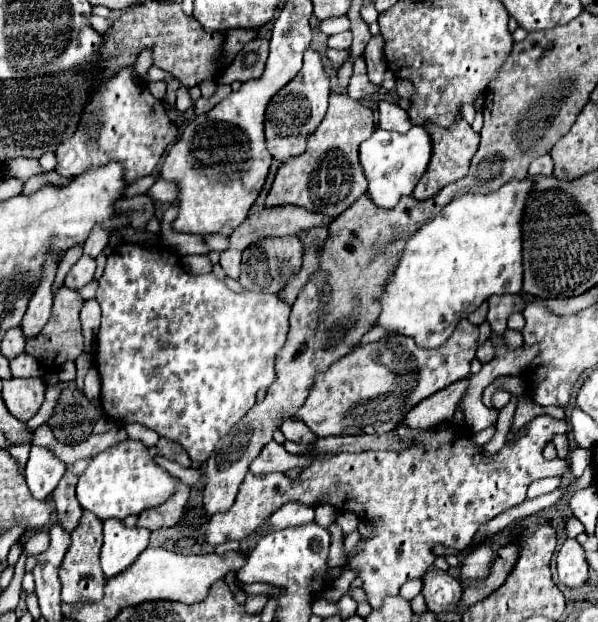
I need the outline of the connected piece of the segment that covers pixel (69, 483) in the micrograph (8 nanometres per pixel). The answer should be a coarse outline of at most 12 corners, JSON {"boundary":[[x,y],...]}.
{"boundary":[[91,459],[67,467],[53,491],[57,521],[73,531],[83,509],[75,485]]}

